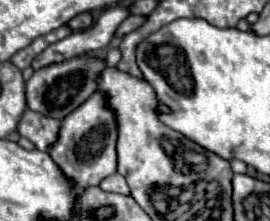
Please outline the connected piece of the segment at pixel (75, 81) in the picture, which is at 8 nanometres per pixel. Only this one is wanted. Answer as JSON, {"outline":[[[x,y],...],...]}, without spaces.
{"outline":[[[90,55],[74,57],[62,63],[54,63],[50,67],[42,67],[34,71],[34,75],[26,81],[26,103],[28,109],[38,111],[42,115],[64,119],[68,113],[72,113],[78,105],[82,105],[96,89],[96,77],[106,67],[104,61],[94,59]]]}

